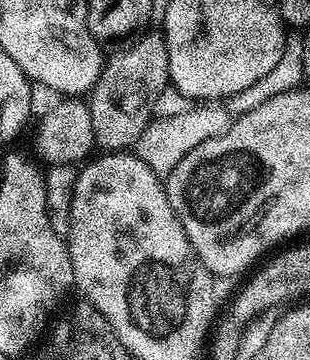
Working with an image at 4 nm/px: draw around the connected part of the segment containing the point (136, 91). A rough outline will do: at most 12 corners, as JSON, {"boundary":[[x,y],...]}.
{"boundary":[[144,31],[89,93],[104,153],[134,149],[169,88],[167,47]]}

